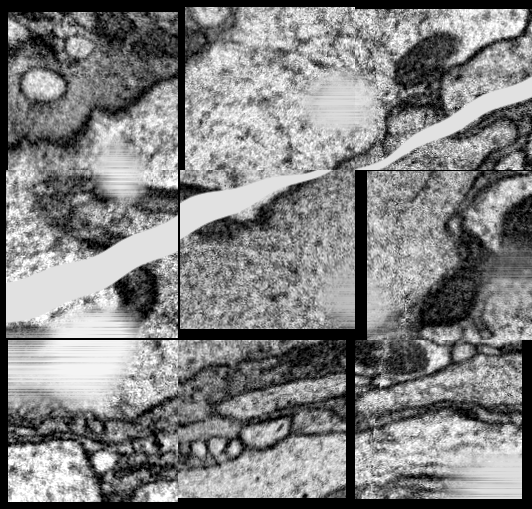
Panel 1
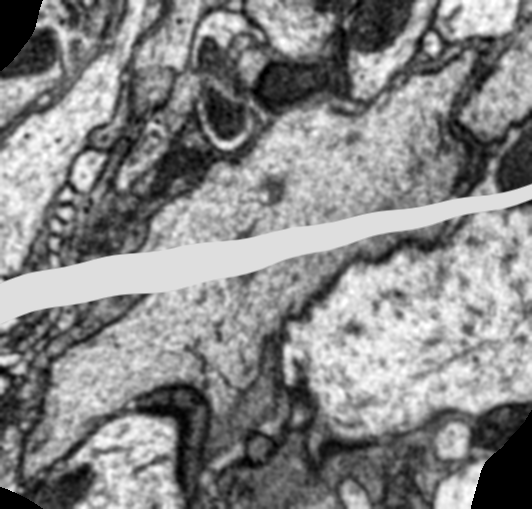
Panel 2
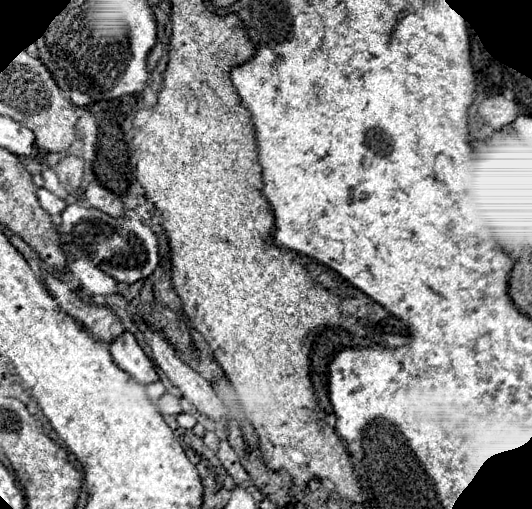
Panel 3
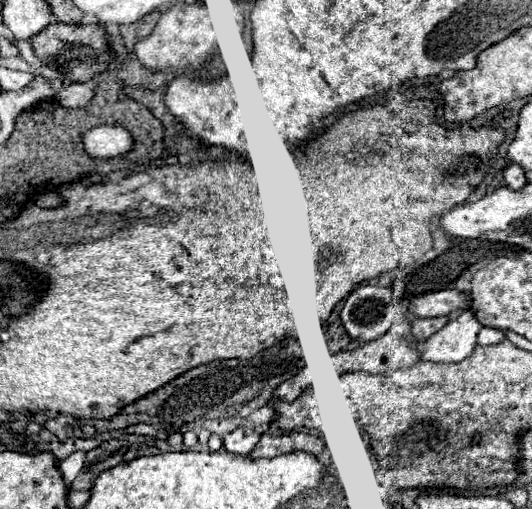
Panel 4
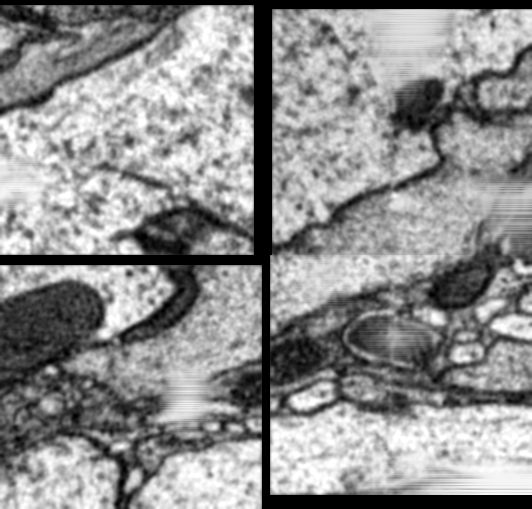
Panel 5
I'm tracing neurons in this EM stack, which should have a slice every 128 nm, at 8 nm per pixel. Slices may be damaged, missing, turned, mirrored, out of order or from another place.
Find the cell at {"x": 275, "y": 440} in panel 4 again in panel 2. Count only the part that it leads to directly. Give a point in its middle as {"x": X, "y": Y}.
{"x": 105, "y": 138}

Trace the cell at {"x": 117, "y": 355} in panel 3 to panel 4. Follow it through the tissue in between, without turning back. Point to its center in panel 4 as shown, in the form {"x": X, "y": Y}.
{"x": 242, "y": 442}

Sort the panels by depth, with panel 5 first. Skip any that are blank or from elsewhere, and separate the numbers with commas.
5, 3, 1, 2, 4

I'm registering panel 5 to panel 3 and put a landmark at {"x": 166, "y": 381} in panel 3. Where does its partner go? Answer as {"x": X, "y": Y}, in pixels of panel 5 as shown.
{"x": 246, "y": 417}

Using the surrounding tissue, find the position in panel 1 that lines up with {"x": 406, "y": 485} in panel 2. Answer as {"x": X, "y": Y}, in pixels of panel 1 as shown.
{"x": 144, "y": 43}

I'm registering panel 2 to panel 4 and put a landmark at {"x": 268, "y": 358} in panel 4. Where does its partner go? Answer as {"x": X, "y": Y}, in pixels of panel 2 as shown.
{"x": 170, "y": 191}

